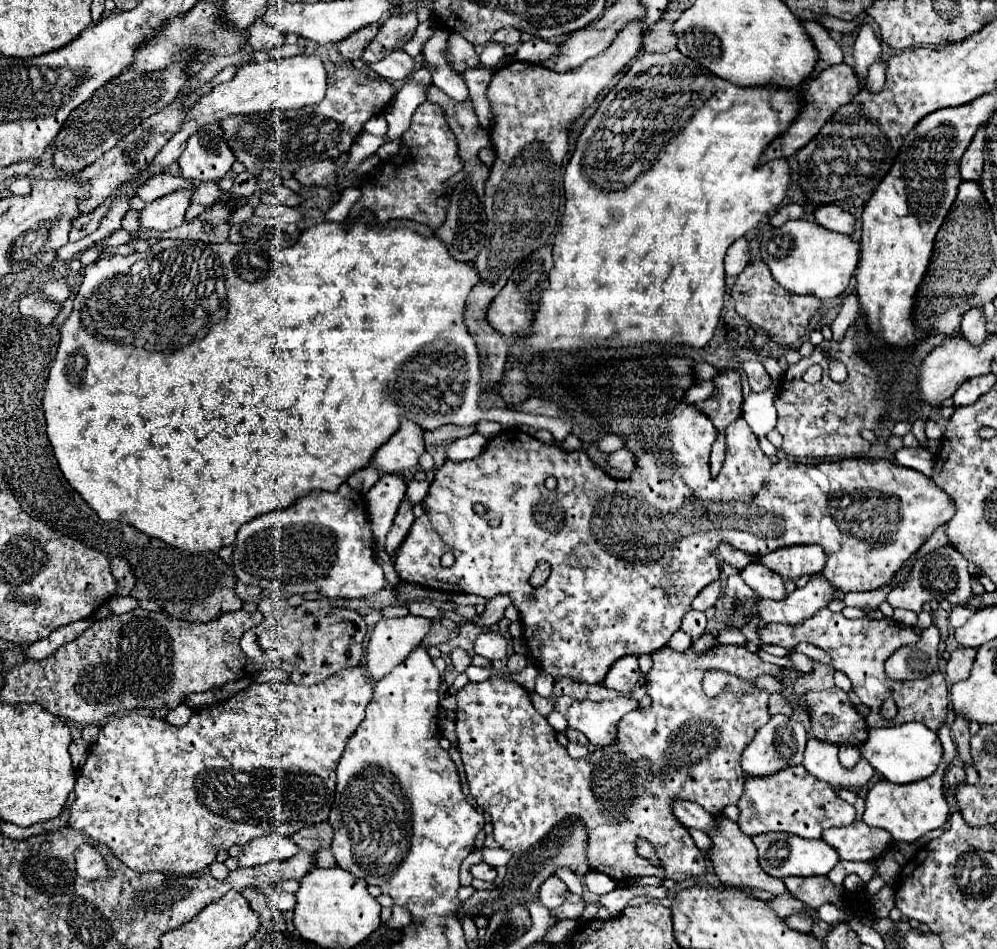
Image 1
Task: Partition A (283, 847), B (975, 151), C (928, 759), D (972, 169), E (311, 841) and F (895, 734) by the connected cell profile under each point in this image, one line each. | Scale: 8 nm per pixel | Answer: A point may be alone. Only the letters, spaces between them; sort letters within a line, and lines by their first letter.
A
B D
C F
E

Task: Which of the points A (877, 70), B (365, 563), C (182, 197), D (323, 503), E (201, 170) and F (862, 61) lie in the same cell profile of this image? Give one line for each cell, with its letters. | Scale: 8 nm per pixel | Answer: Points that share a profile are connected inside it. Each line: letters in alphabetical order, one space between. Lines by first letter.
A
B D
C
E
F

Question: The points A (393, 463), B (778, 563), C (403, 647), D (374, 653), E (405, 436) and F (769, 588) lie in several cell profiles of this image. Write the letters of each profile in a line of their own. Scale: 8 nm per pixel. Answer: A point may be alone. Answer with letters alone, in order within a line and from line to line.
A E
B
C D
F

